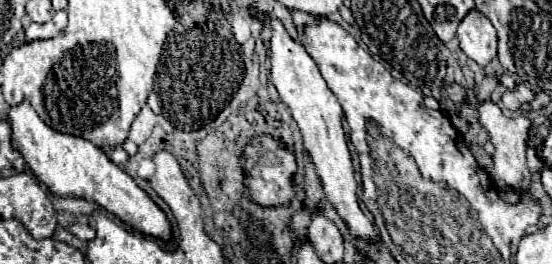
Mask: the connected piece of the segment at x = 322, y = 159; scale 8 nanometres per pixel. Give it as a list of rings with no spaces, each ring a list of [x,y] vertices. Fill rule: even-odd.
[[[268,19],[268,21],[264,21],[264,25],[268,25],[272,29],[272,37],[270,37],[270,61],[272,61],[270,77],[272,77],[272,83],[278,91],[280,99],[290,107],[294,121],[298,123],[298,129],[304,137],[304,147],[310,153],[316,173],[320,175],[320,181],[324,185],[324,193],[326,193],[328,201],[336,207],[338,215],[346,221],[350,235],[362,237],[362,239],[378,239],[374,225],[366,219],[366,215],[362,213],[358,199],[356,199],[358,185],[354,181],[350,151],[348,151],[344,129],[342,129],[342,107],[338,105],[338,99],[328,89],[314,59],[306,53],[302,43],[290,39],[286,29],[282,27],[282,23],[276,19]]]

